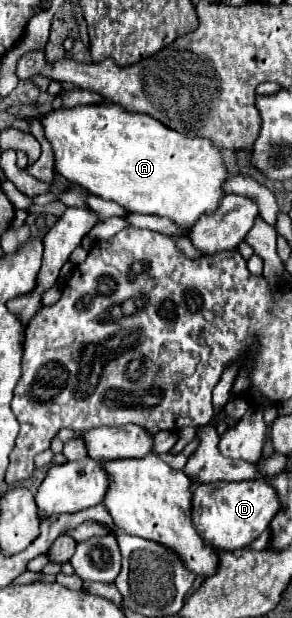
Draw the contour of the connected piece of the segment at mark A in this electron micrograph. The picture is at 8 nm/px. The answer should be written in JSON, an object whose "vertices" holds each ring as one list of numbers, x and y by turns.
{"vertices":[[102,102,102,104,90,104,90,106,74,106,74,108,58,108,58,110,52,110,48,114,44,114,42,118,38,116,40,124,44,126,44,136,46,140,50,142,52,150,54,150,54,170,64,176,70,184,76,184,76,186,82,186,84,190,88,190,90,194,102,198,102,200,112,200,120,206,124,206,126,210,130,212,138,212,138,214,158,214,158,216,166,216,170,218,172,222,176,222,180,228,190,228,198,216,214,210,214,206,218,206,218,202,222,200,224,192,222,192,222,184,226,182,228,174,226,174,226,168,222,164,222,156,220,156,220,150,210,142,210,140,204,140,204,138,184,138,184,134,178,134,176,130,168,130,168,126,162,126,156,118,150,118,148,114,138,114,138,112,128,112,124,110,120,104,114,104,114,102]]}

